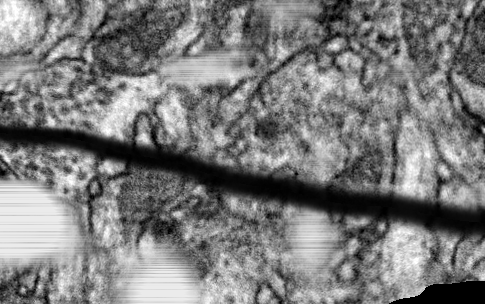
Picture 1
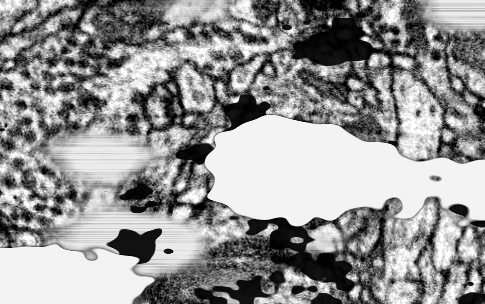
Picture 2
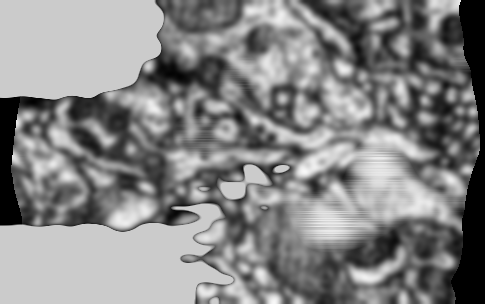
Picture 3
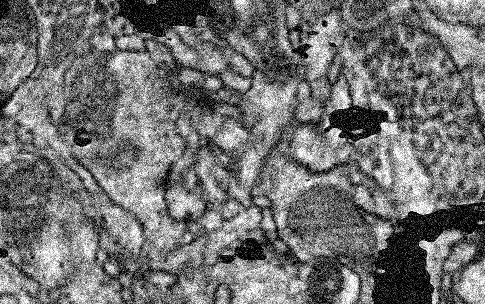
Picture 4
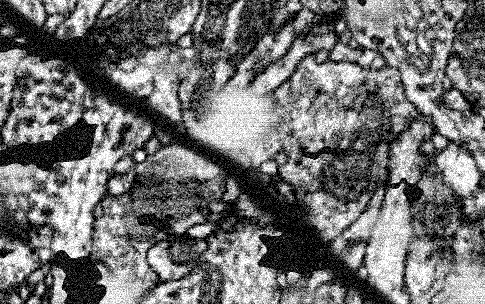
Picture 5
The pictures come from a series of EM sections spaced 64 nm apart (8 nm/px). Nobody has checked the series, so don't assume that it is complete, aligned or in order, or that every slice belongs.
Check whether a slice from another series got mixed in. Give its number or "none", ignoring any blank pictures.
none

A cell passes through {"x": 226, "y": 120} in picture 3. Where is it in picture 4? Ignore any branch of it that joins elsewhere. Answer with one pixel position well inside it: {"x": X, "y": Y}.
{"x": 231, "y": 138}

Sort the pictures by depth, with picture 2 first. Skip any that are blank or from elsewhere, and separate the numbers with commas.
2, 1, 5, 4, 3

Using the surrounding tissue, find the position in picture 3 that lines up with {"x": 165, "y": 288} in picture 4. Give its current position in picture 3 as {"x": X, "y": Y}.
{"x": 390, "y": 110}

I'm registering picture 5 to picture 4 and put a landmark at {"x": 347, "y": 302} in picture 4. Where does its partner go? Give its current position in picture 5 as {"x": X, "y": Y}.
{"x": 164, "y": 274}

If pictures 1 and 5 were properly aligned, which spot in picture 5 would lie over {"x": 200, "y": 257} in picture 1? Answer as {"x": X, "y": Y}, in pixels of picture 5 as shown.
{"x": 219, "y": 263}

